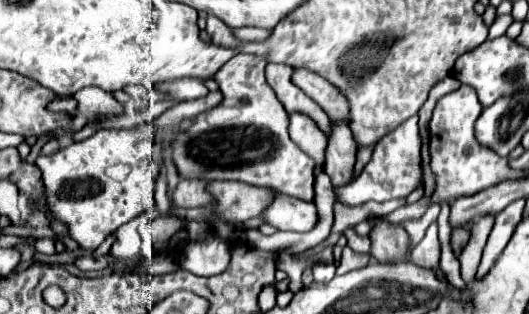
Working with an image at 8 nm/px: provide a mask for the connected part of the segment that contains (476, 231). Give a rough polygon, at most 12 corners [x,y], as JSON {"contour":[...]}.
{"contour":[[494,216],[472,224],[466,248],[458,256],[462,278],[475,279]]}

